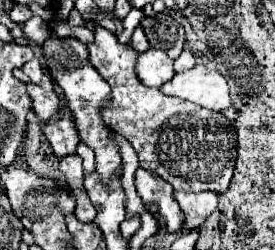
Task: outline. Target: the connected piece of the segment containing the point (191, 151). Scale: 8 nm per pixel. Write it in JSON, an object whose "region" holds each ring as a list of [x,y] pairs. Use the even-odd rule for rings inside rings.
{"region":[[[96,25],[96,41],[88,45],[90,63],[112,87],[112,107],[102,111],[102,119],[112,131],[122,135],[136,149],[140,167],[168,181],[174,191],[216,191],[226,193],[236,163],[236,131],[232,123],[216,111],[166,97],[158,89],[144,87],[134,73],[136,51],[118,43],[116,35]]]}

